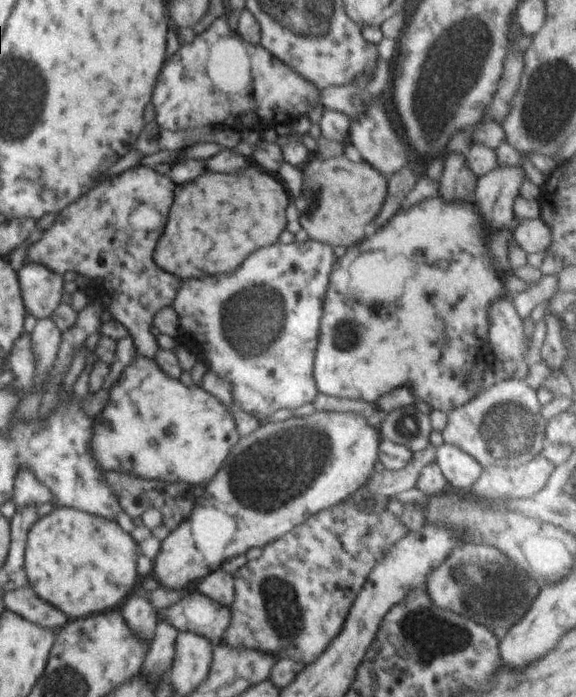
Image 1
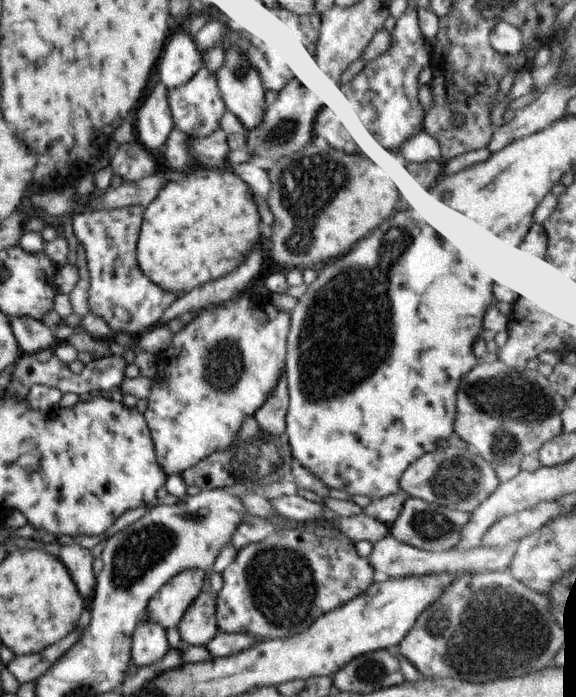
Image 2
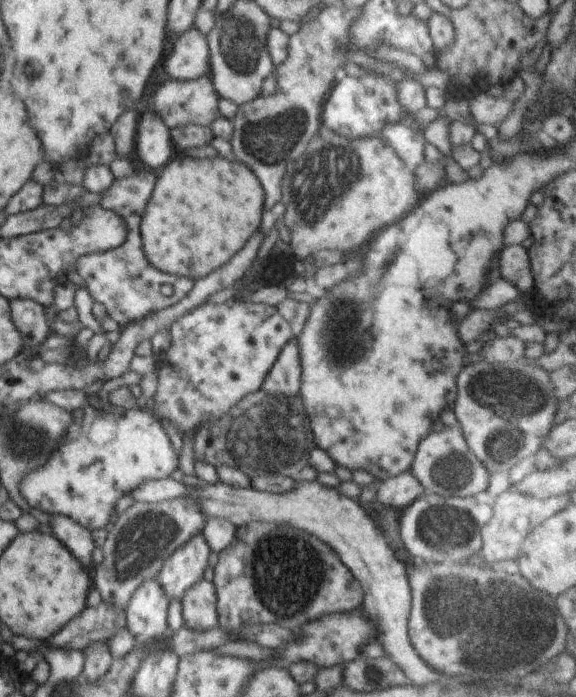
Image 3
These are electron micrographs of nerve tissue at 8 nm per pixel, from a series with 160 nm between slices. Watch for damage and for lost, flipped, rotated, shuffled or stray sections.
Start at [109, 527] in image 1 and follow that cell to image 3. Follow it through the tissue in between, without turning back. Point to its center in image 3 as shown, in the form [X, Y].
[38, 585]

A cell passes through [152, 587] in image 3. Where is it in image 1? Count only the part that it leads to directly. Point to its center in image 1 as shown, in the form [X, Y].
[192, 660]

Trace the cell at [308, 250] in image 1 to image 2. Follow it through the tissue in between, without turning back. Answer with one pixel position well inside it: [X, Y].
[223, 366]

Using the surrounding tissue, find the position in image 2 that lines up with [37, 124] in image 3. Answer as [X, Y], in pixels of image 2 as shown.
[32, 131]

